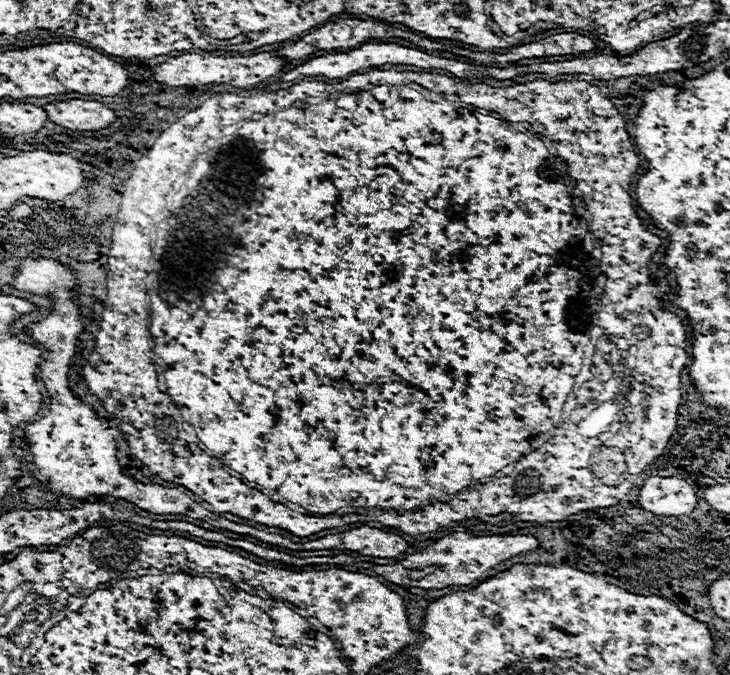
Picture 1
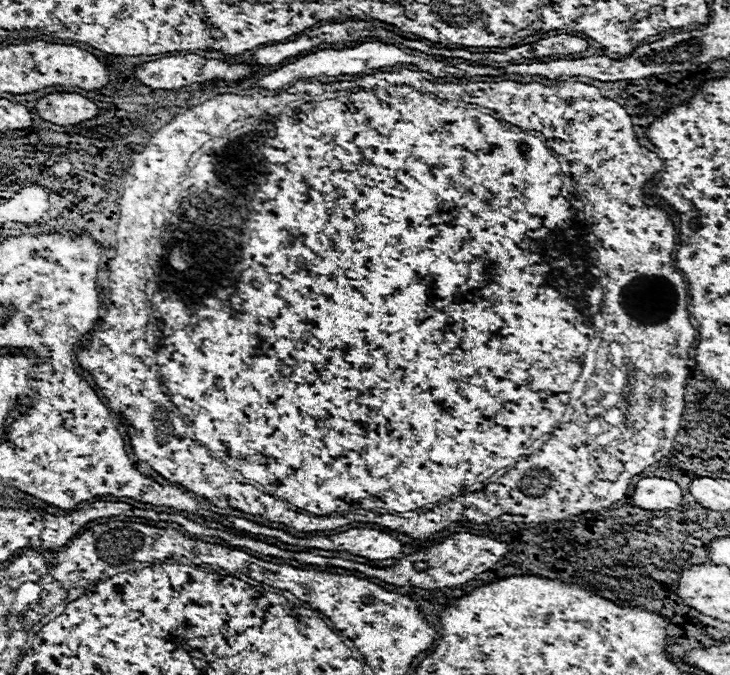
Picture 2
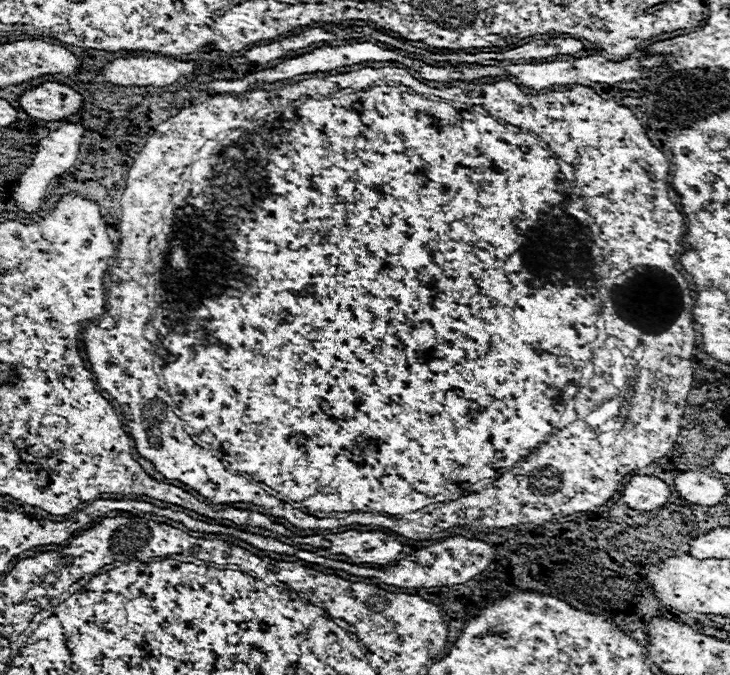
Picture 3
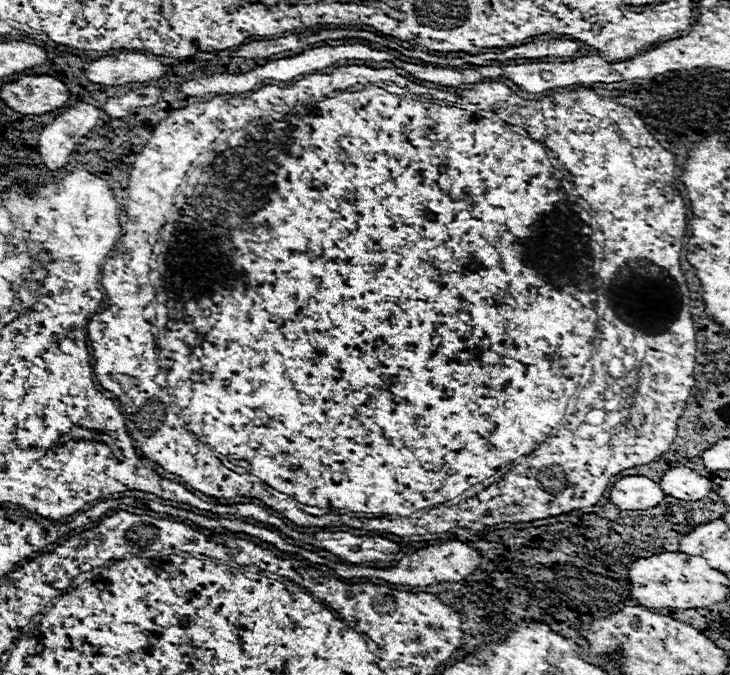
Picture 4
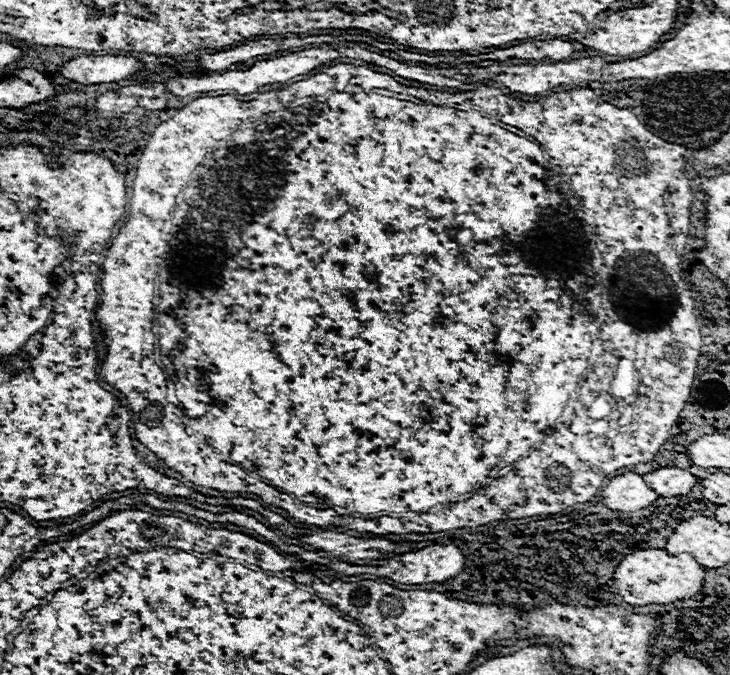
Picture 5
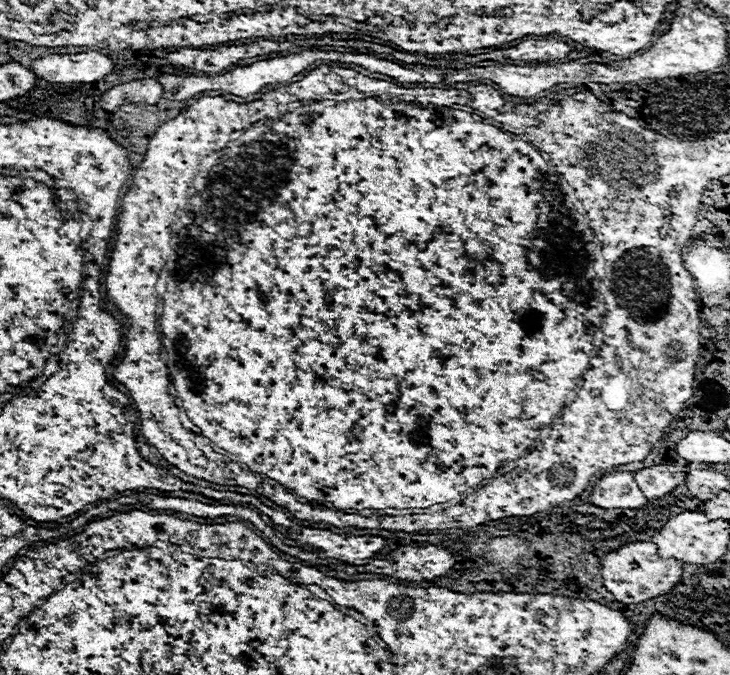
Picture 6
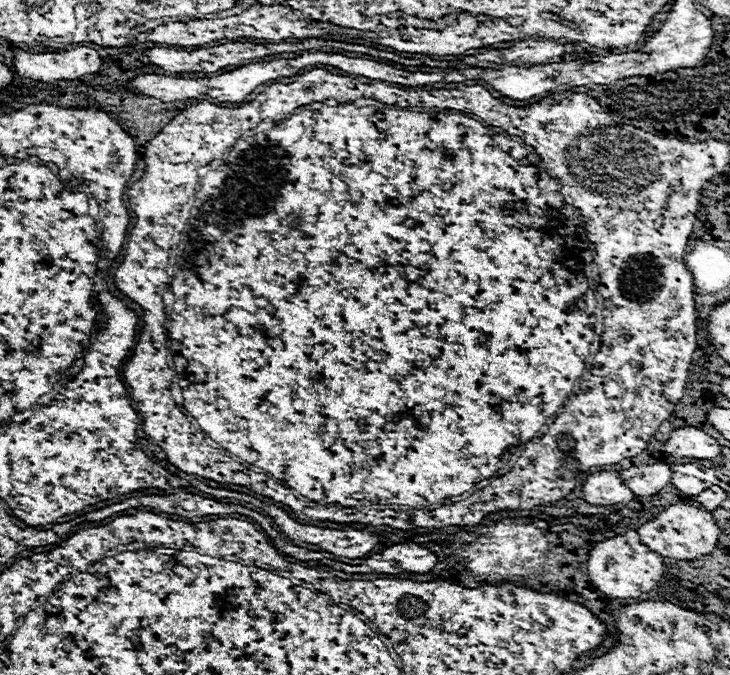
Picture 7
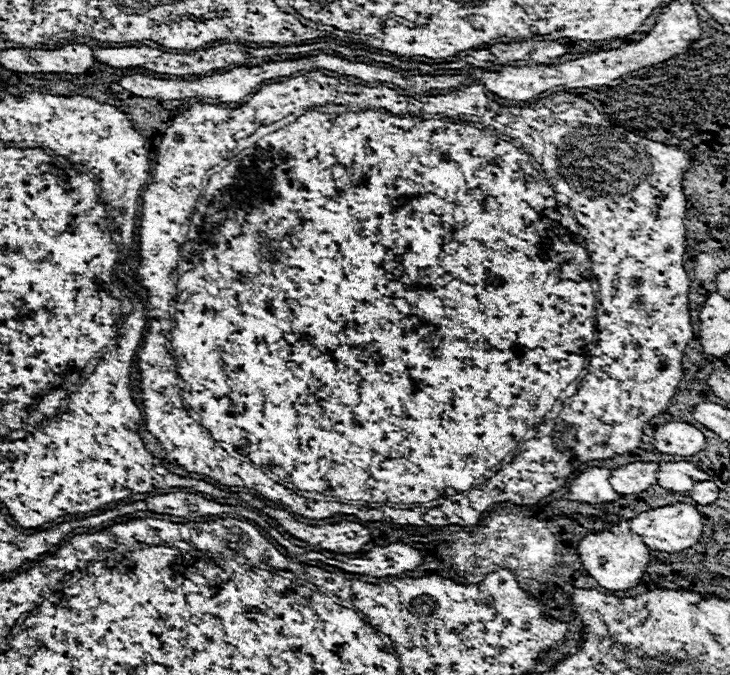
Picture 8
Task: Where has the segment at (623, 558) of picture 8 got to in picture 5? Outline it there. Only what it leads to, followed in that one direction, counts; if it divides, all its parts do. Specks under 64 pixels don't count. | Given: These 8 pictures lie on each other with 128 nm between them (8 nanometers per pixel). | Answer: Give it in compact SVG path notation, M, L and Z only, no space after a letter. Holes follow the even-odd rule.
M650 548L650 550L634 550L628 554L614 570L614 586L618 594L630 606L648 606L648 604L668 604L696 594L704 580L704 568L690 556L678 554L670 556L666 550Z

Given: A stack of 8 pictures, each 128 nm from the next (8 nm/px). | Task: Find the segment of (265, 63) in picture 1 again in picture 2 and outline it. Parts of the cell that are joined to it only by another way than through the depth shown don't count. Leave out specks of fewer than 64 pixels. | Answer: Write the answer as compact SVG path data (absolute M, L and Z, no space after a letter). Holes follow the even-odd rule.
M186 54L186 56L166 56L154 62L144 62L132 68L134 78L144 84L150 86L152 90L176 90L180 86L188 86L194 82L206 82L212 78L222 78L222 80L240 80L244 76L252 74L250 66L230 66L226 62L218 62L218 60L206 60L202 56L196 54Z

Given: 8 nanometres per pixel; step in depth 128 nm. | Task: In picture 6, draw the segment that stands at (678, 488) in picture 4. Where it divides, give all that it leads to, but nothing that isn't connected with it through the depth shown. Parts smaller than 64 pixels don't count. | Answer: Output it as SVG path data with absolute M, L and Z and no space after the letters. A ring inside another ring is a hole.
M660 464L634 472L634 480L642 494L646 494L648 500L654 500L680 486L684 482L684 472L672 464Z

